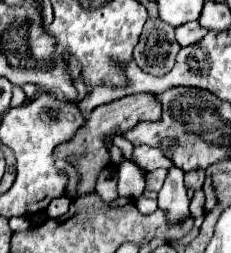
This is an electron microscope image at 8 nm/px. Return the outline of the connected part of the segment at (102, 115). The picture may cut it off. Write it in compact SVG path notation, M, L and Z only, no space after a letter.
M149 93L123 97L119 101L113 101L109 105L101 105L101 107L93 109L91 119L85 123L85 127L79 129L79 133L71 139L71 143L59 145L59 149L54 149L53 152L55 162L60 162L60 158L63 160L69 159L75 169L77 169L77 173L79 173L79 185L77 185L77 193L73 195L73 199L79 199L79 197L89 195L89 193L95 191L97 175L111 161L107 143L113 139L113 135L117 135L121 129L123 131L131 129L139 121L157 121L159 117L161 117L161 109L159 109L159 105L155 105L155 95L149 95Z

